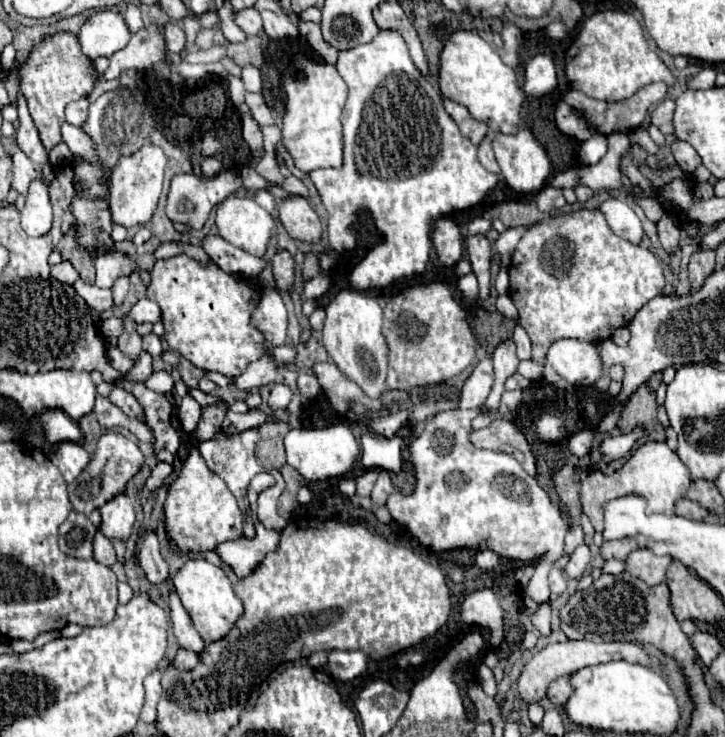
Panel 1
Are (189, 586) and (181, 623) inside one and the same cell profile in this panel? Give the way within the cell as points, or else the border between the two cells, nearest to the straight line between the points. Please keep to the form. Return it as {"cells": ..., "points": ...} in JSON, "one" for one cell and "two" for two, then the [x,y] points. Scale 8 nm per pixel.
{"cells":"two","points":[[172,588],[178,593],[184,608],[192,619],[194,628],[196,628],[202,640],[204,640],[205,645]]}

